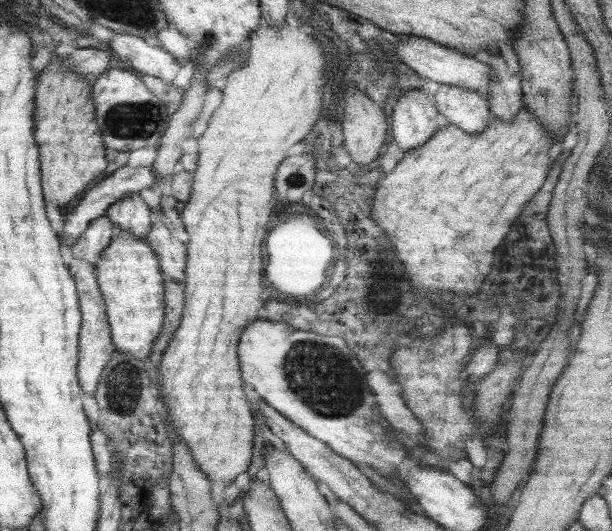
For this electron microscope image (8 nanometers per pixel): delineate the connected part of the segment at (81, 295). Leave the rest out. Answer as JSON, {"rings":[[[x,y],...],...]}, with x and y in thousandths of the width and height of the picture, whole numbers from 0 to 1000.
{"rings":[[[119,486],[109,501],[119,522],[132,601],[127,621],[124,710],[127,712],[127,725],[134,738],[139,738],[139,742],[154,742],[162,706],[188,659],[186,652],[181,648],[168,567],[155,524],[154,499],[139,493],[137,490]]]}

